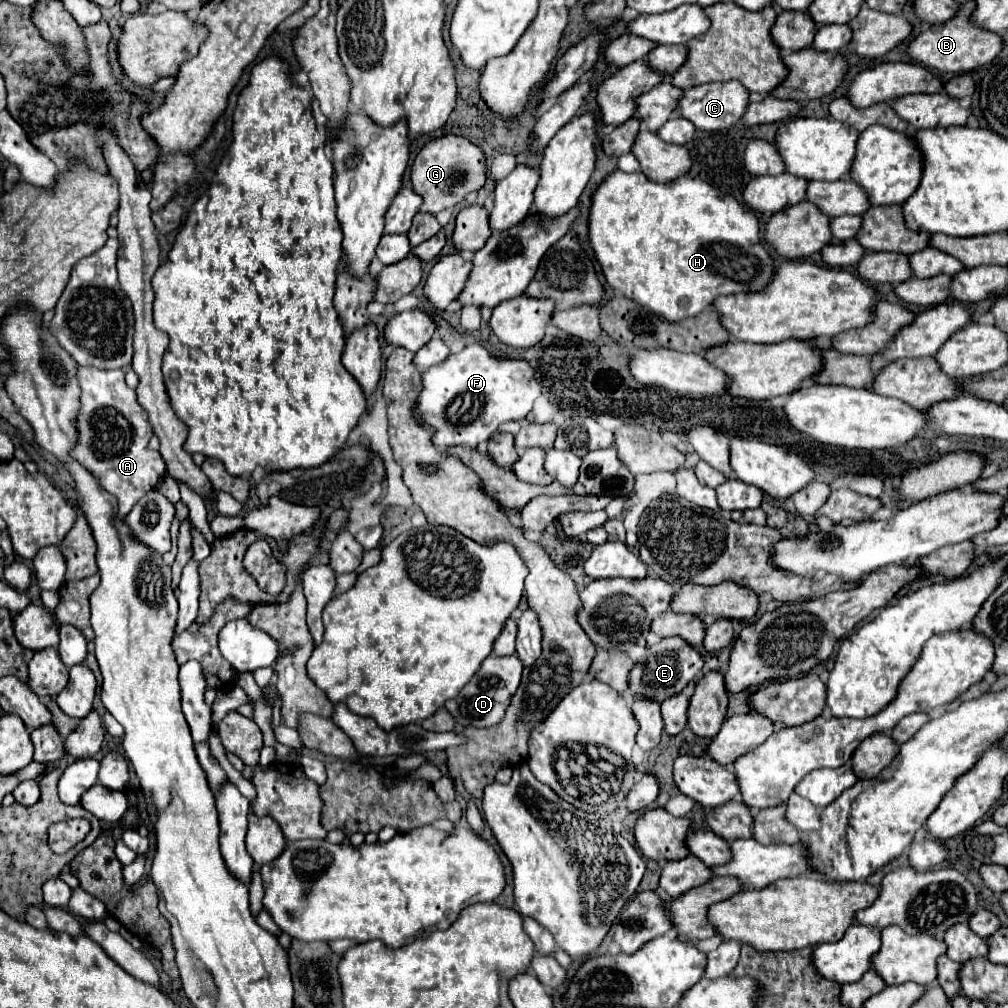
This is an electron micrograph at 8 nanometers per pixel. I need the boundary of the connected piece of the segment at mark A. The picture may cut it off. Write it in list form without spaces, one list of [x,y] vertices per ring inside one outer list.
[[[79,367],[81,407],[75,415],[75,429],[79,443],[71,449],[71,457],[95,475],[105,491],[117,497],[119,519],[127,517],[133,505],[167,473],[165,461],[157,451],[149,451],[147,441],[153,429],[147,421],[145,409],[137,401],[137,393],[125,385],[125,373],[99,371],[95,367]]]

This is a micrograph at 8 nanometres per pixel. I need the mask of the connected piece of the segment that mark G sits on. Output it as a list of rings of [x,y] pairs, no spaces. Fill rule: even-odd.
[[[443,135],[425,143],[425,147],[417,153],[411,167],[411,183],[413,189],[423,197],[421,213],[439,213],[443,209],[455,207],[463,203],[465,195],[471,191],[479,191],[485,185],[487,161],[481,147],[473,145],[465,137]]]

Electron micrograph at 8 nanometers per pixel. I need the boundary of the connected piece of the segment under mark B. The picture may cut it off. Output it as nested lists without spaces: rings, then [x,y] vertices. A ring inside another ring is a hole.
[[[967,1],[951,21],[943,25],[933,25],[923,31],[917,39],[909,43],[909,57],[915,63],[935,69],[939,73],[967,73],[985,63],[991,63],[1003,49],[1003,37],[999,33],[975,27],[971,23],[971,11],[975,11],[975,3]]]

